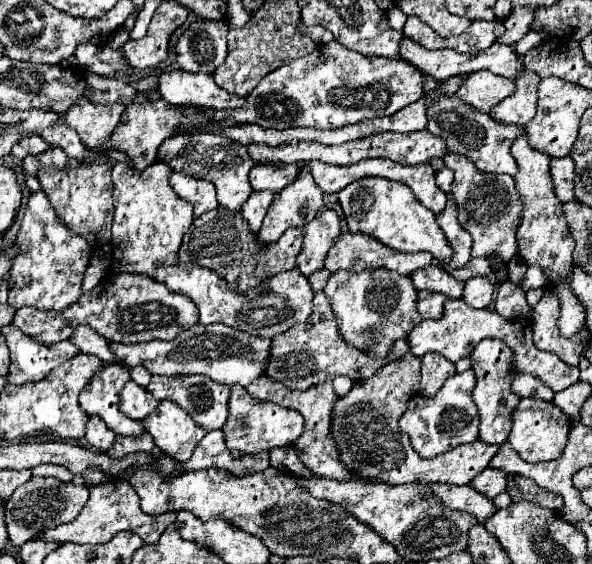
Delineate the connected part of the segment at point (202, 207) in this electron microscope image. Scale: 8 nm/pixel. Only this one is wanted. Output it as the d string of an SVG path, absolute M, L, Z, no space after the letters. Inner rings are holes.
M172 171L168 175L168 181L170 181L170 185L172 185L176 195L180 195L188 203L192 203L194 217L200 217L204 211L218 207L216 189L214 189L212 183L188 177L188 175L178 173L178 171Z

